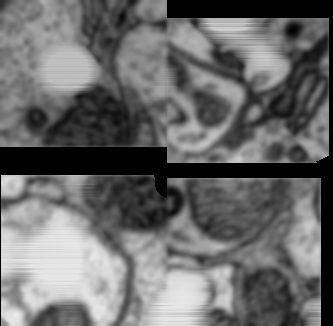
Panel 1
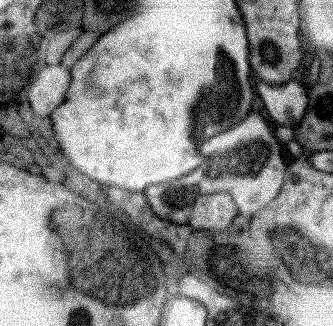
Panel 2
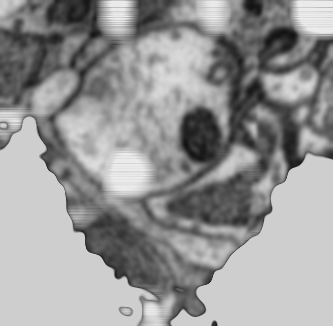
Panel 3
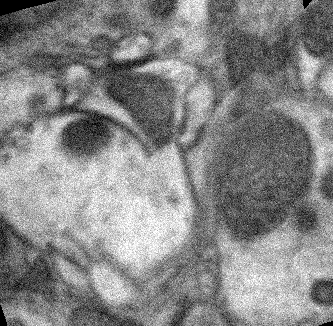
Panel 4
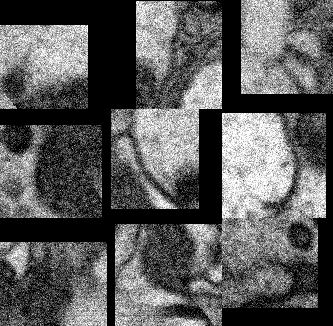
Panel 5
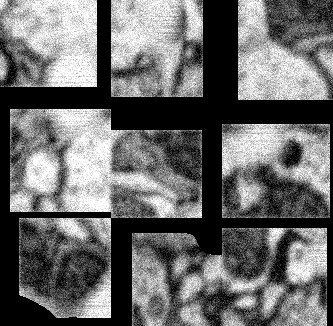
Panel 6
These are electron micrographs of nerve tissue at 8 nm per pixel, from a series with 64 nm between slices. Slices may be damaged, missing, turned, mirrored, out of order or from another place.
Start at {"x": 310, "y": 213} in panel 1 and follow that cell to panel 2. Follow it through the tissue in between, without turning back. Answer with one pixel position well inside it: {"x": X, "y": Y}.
{"x": 216, "y": 212}

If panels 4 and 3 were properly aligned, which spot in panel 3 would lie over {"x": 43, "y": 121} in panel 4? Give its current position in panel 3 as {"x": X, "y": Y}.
{"x": 235, "y": 96}

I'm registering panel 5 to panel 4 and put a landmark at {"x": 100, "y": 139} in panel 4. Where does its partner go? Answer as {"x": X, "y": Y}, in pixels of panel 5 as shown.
{"x": 179, "y": 175}

